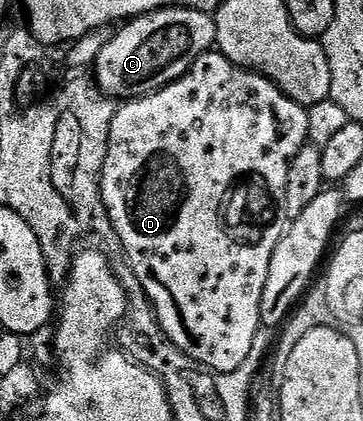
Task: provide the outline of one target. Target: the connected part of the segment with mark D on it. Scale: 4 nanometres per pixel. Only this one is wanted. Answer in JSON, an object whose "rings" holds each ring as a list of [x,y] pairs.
{"rings":[[[211,50],[199,57],[199,61],[195,61],[192,69],[179,81],[159,89],[154,95],[122,102],[111,121],[109,148],[101,174],[101,196],[113,231],[117,235],[120,250],[125,250],[124,258],[135,273],[139,285],[145,290],[145,296],[149,298],[149,303],[157,314],[162,333],[184,355],[189,355],[195,362],[214,373],[229,374],[239,369],[253,355],[251,353],[257,343],[257,331],[262,330],[261,302],[263,289],[267,285],[267,273],[271,269],[271,257],[275,253],[275,245],[279,245],[279,241],[285,236],[287,226],[287,173],[295,153],[299,153],[299,149],[309,143],[308,116],[306,108],[284,95],[264,75],[237,67],[226,55]]]}

